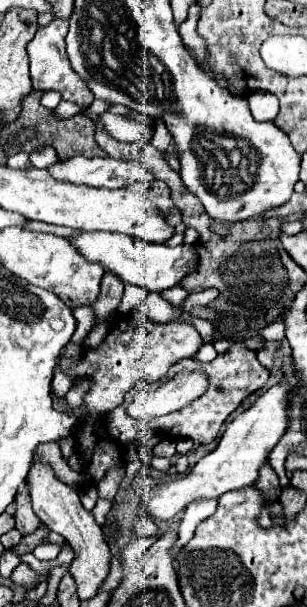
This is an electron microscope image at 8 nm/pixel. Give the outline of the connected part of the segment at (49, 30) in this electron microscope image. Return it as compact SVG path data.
M53 19L49 25L39 27L33 41L29 43L29 63L31 63L31 81L33 89L55 89L61 93L63 101L77 103L81 109L87 109L93 103L93 95L89 95L89 89L85 89L85 83L77 79L77 73L69 67L69 59L65 55L65 31L69 29L69 23L63 19Z

